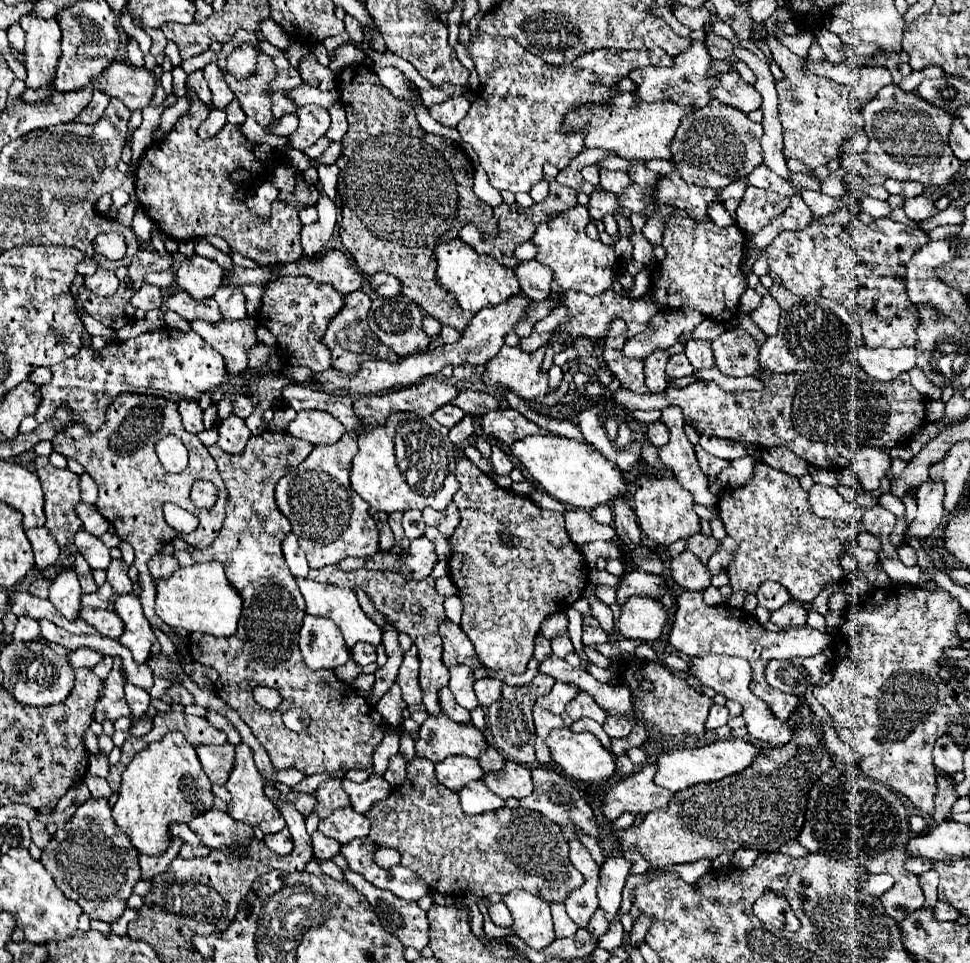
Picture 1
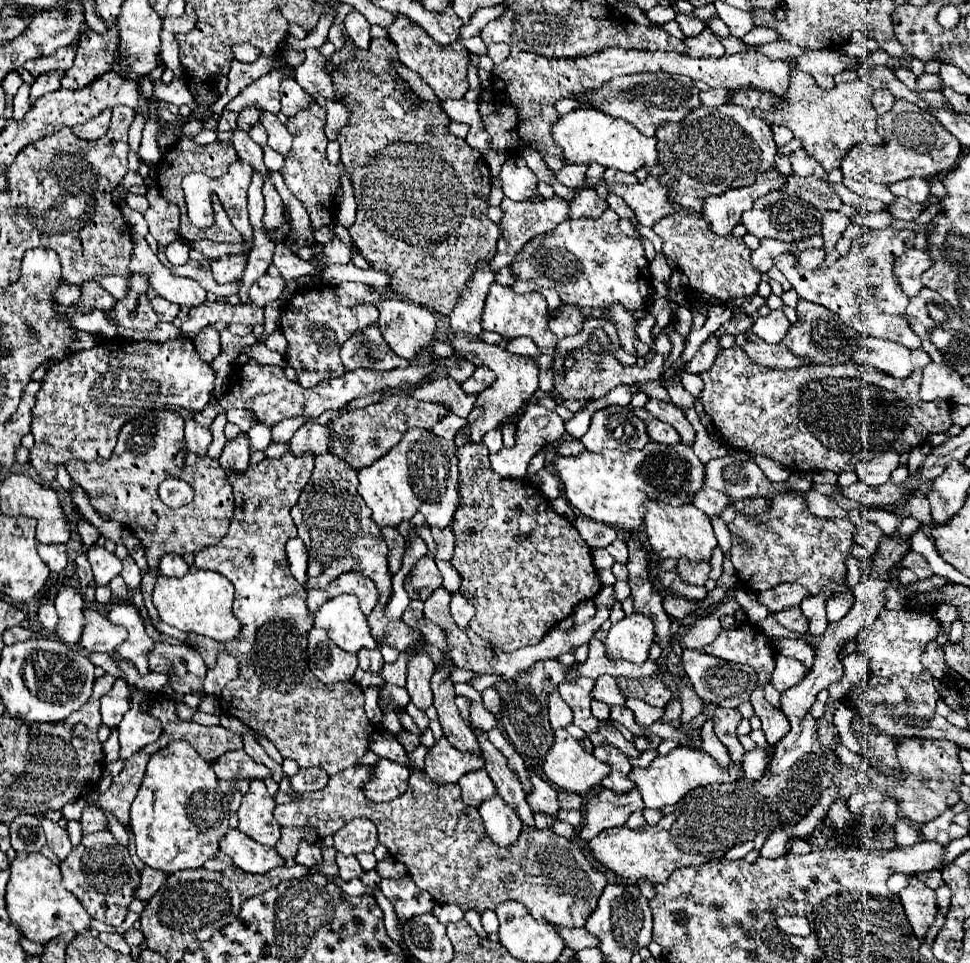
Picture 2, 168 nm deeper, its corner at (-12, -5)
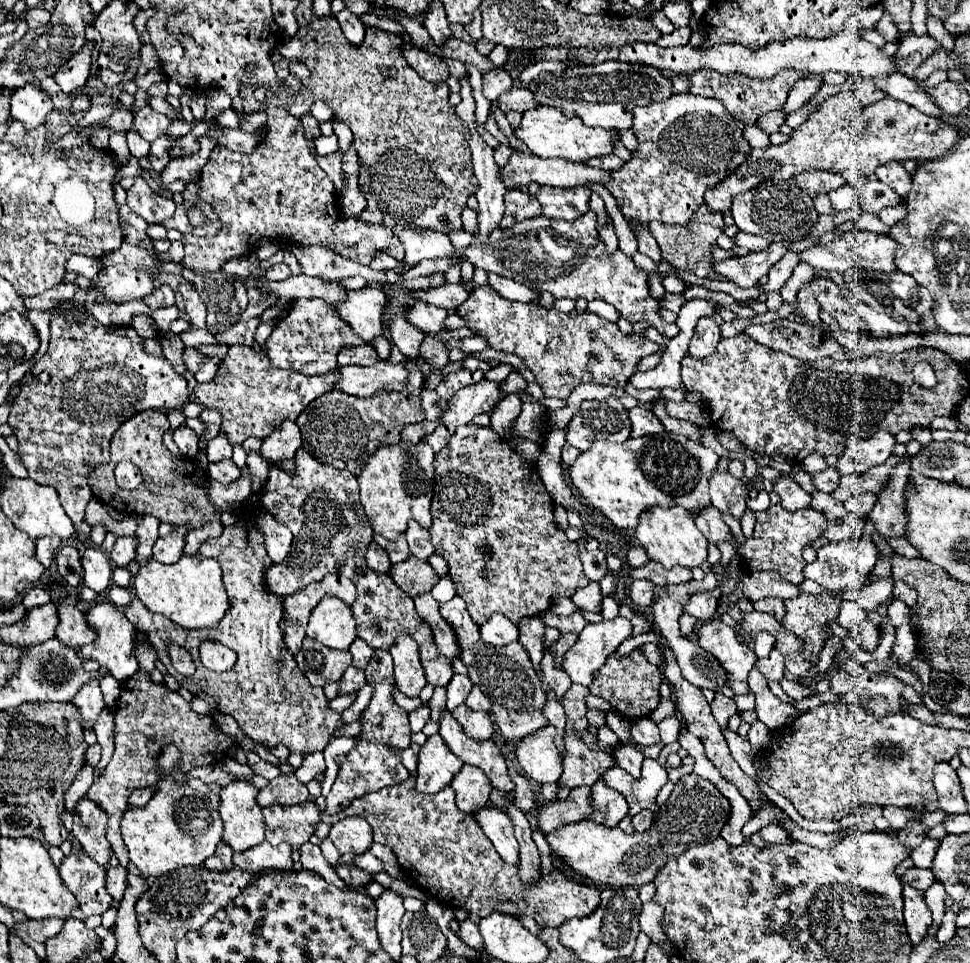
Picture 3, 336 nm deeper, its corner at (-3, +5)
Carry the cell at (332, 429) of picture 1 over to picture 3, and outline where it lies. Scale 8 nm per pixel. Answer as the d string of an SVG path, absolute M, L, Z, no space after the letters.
M284 421L264 439L260 453L268 463L276 463L292 459L298 447L302 447L302 437L296 421Z

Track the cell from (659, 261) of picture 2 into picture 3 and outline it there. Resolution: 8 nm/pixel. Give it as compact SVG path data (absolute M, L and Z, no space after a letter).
M652 271L652 275L650 275L650 295L652 295L654 299L660 299L664 293L666 293L666 291L664 291L662 281L660 281L660 273L658 273L658 271Z

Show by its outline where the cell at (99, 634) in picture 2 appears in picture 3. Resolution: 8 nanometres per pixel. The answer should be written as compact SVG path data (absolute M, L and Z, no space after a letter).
M60 605L60 623L56 627L56 637L74 649L80 649L88 641L96 641L96 633L92 633L92 625L88 625L86 615L74 605Z

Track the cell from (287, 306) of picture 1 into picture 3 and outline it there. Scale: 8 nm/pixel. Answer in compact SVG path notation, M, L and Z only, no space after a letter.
M300 299L292 301L288 315L276 321L266 341L266 355L280 369L292 369L302 375L324 375L336 367L338 351L348 345L362 345L362 337L356 337L356 333L348 329L348 323L332 305L320 299Z

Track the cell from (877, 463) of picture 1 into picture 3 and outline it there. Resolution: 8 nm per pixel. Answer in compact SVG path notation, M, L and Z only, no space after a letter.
M884 431L874 433L870 439L850 437L844 455L838 459L840 475L866 473L870 467L884 463L892 455L894 445L894 437Z

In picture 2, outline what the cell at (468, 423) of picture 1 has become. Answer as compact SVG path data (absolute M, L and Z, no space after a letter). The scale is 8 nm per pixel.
M447 329L445 331L445 337L447 337L449 345L459 355L465 355L475 366L485 365L485 367L489 367L497 375L493 387L489 387L489 389L481 391L481 395L477 395L475 407L473 407L471 415L467 417L467 425L455 435L455 445L457 447L461 447L465 443L479 443L481 437L487 431L497 429L505 417L511 417L515 411L519 411L523 407L523 403L529 397L533 397L535 389L539 387L537 385L537 373L539 373L539 369L537 369L537 365L535 365L533 359L519 357L519 355L511 355L511 353L507 353L505 349L501 349L497 345L487 345L477 335L457 333L457 331Z

